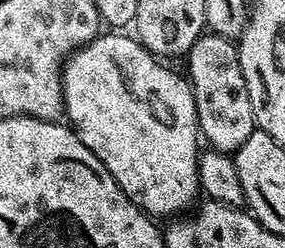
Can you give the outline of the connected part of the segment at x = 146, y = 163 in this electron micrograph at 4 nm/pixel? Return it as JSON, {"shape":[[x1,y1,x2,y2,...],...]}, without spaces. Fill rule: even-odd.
{"shape":[[102,33,88,46,81,47,79,51,74,52,66,60,62,73,62,102,64,104,64,115,68,120,69,126,78,135,79,141,93,155,102,159,102,163,108,169,108,173,112,173,112,177,120,185,120,189,124,189,124,193,128,198,151,217,159,217,158,215,166,215,165,217,181,216,195,206,196,200,200,195,198,186,198,156,200,154,198,143,200,144,200,132,198,130,198,114,196,113,194,90,192,90,189,82,183,76,181,79,180,76,169,71,165,66,169,67,165,62,159,61,147,47,143,47,137,38,130,36,129,39,126,33]]}

